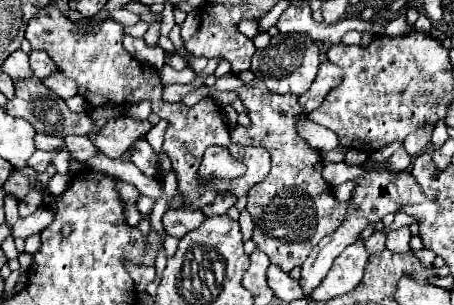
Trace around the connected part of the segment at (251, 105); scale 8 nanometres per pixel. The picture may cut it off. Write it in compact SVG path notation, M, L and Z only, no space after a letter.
M226 74L216 79L211 87L202 85L190 91L183 99L186 106L193 106L202 97L209 97L216 92L236 90L240 94L242 104L248 110L252 120L250 128L236 126L230 132L234 144L246 146L264 146L270 152L272 168L268 176L258 182L248 192L246 210L254 220L252 240L262 250L272 264L280 266L284 272L298 268L304 264L312 248L326 236L332 234L346 218L348 202L338 202L334 198L332 186L322 178L322 158L316 150L312 150L296 132L294 118L306 116L300 112L296 94L276 94L270 92L258 78L252 84L244 84L232 74Z

